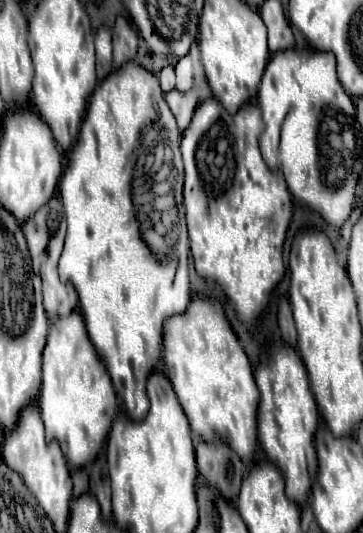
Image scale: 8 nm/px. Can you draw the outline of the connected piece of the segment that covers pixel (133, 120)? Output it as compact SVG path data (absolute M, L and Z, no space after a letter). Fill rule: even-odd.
M136 61L122 65L112 71L104 81L100 81L88 101L88 111L82 121L82 129L76 145L68 155L68 167L58 185L60 199L64 203L64 215L68 223L66 245L58 263L60 277L74 283L80 309L86 321L86 329L92 345L108 367L114 389L124 401L124 407L130 417L142 417L148 413L146 397L146 379L154 371L158 359L162 357L162 323L164 319L184 313L188 306L186 301L174 299L174 277L178 267L178 255L160 261L142 240L139 223L135 217L131 189L134 171L134 149L140 141L140 131L146 121L156 121L164 125L168 133L176 127L176 119L164 101L166 93L160 89L160 81L154 73L140 67Z

